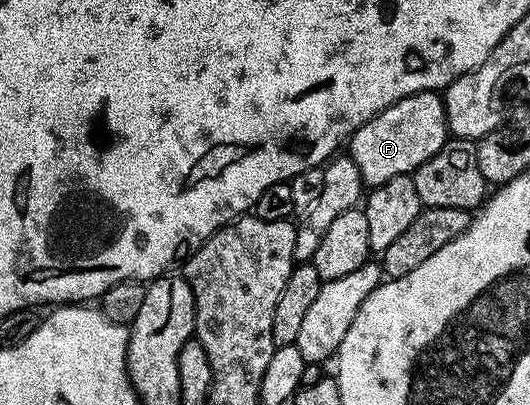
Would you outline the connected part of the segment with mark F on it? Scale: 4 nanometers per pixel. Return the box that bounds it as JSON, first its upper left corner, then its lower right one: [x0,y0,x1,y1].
[349,92,449,187]

